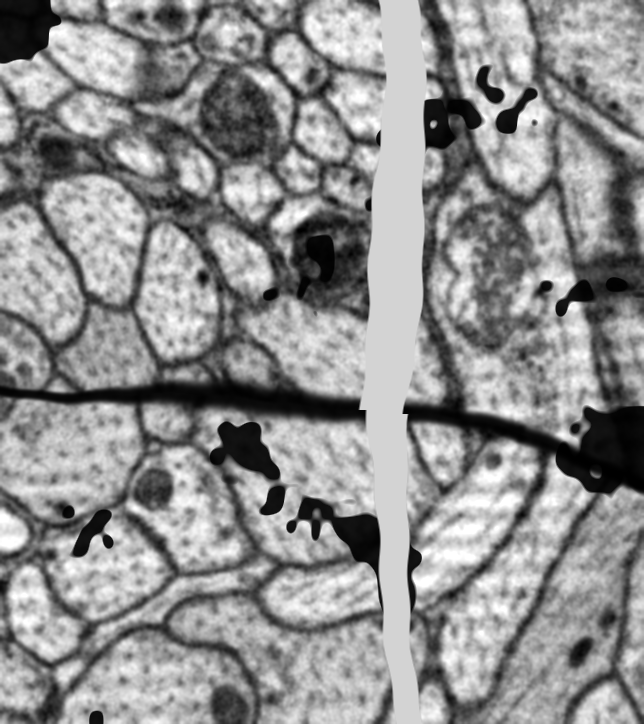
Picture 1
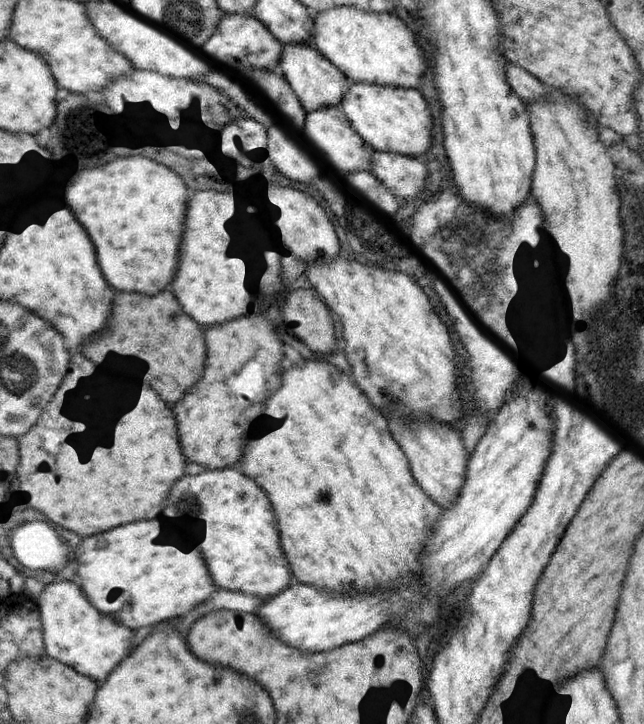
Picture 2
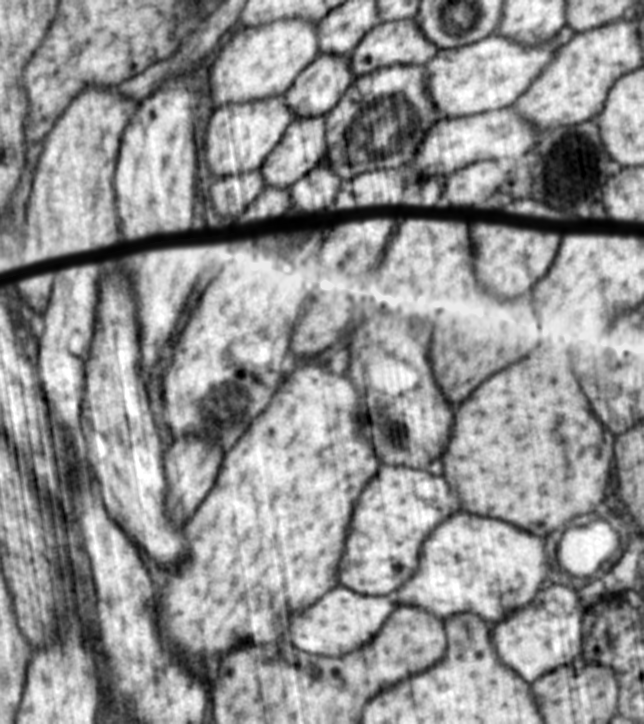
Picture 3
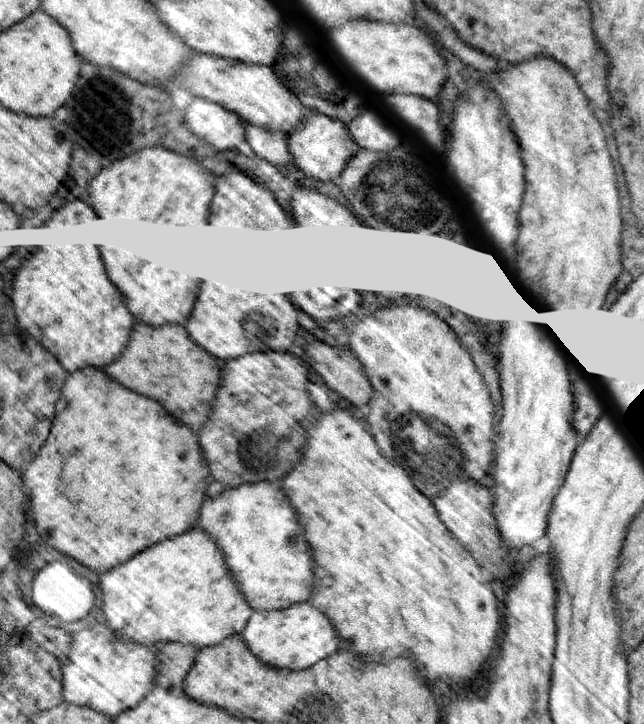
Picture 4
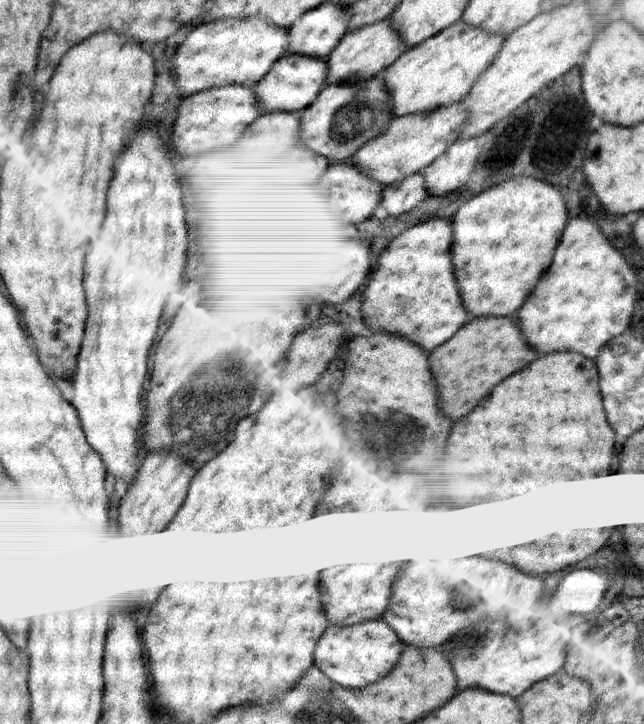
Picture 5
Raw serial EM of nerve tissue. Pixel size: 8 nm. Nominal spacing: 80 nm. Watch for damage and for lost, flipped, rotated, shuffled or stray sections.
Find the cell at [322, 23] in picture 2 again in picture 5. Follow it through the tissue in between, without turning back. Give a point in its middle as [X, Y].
[236, 52]

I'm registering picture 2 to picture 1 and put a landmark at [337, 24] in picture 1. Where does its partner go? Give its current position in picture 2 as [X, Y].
[341, 29]

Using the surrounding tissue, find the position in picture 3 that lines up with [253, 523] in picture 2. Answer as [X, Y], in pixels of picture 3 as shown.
[384, 519]

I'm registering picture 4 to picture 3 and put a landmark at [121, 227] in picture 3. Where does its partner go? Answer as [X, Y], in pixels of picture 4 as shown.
[514, 201]

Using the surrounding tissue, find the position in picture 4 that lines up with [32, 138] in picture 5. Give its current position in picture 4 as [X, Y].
[602, 141]

